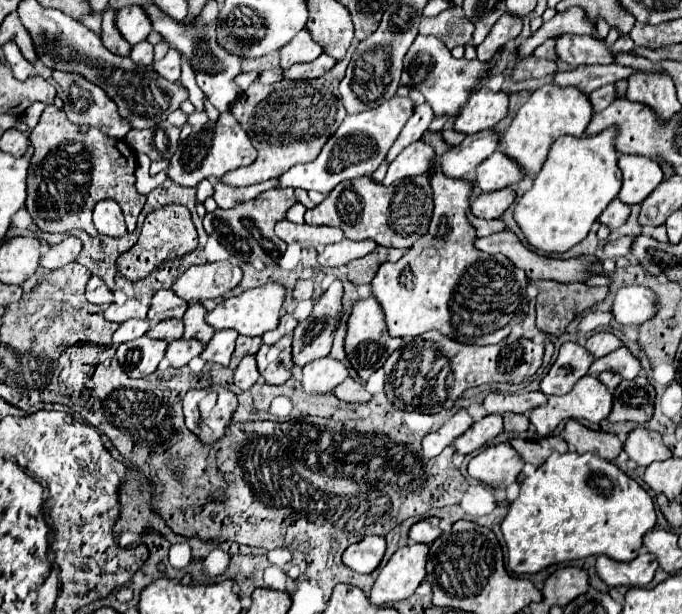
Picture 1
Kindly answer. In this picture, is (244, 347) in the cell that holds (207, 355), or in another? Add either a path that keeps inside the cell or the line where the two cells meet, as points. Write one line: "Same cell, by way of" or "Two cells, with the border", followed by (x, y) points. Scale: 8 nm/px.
Two cells, with the border (228, 367), (236, 347), (236, 340), (238, 336)

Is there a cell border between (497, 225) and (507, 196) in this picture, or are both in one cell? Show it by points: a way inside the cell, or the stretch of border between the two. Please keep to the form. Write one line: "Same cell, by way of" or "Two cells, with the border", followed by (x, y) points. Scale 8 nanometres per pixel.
Two cells, with the border (470, 212), (473, 213), (475, 217), (486, 220), (501, 218)

